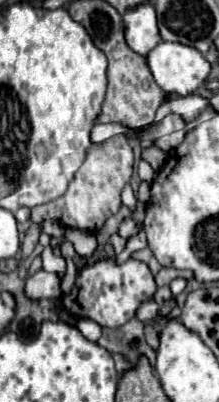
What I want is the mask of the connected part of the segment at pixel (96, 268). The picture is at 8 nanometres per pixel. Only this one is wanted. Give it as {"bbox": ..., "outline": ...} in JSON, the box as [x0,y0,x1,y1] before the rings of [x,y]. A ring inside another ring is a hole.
{"bbox":[59,259,155,327],"outline":[[[113,259],[97,261],[79,271],[75,291],[61,299],[59,307],[71,311],[77,317],[89,317],[97,321],[101,327],[119,327],[135,317],[135,309],[139,303],[153,299],[155,279],[149,267],[141,261],[129,259],[123,265],[117,265]]]}

